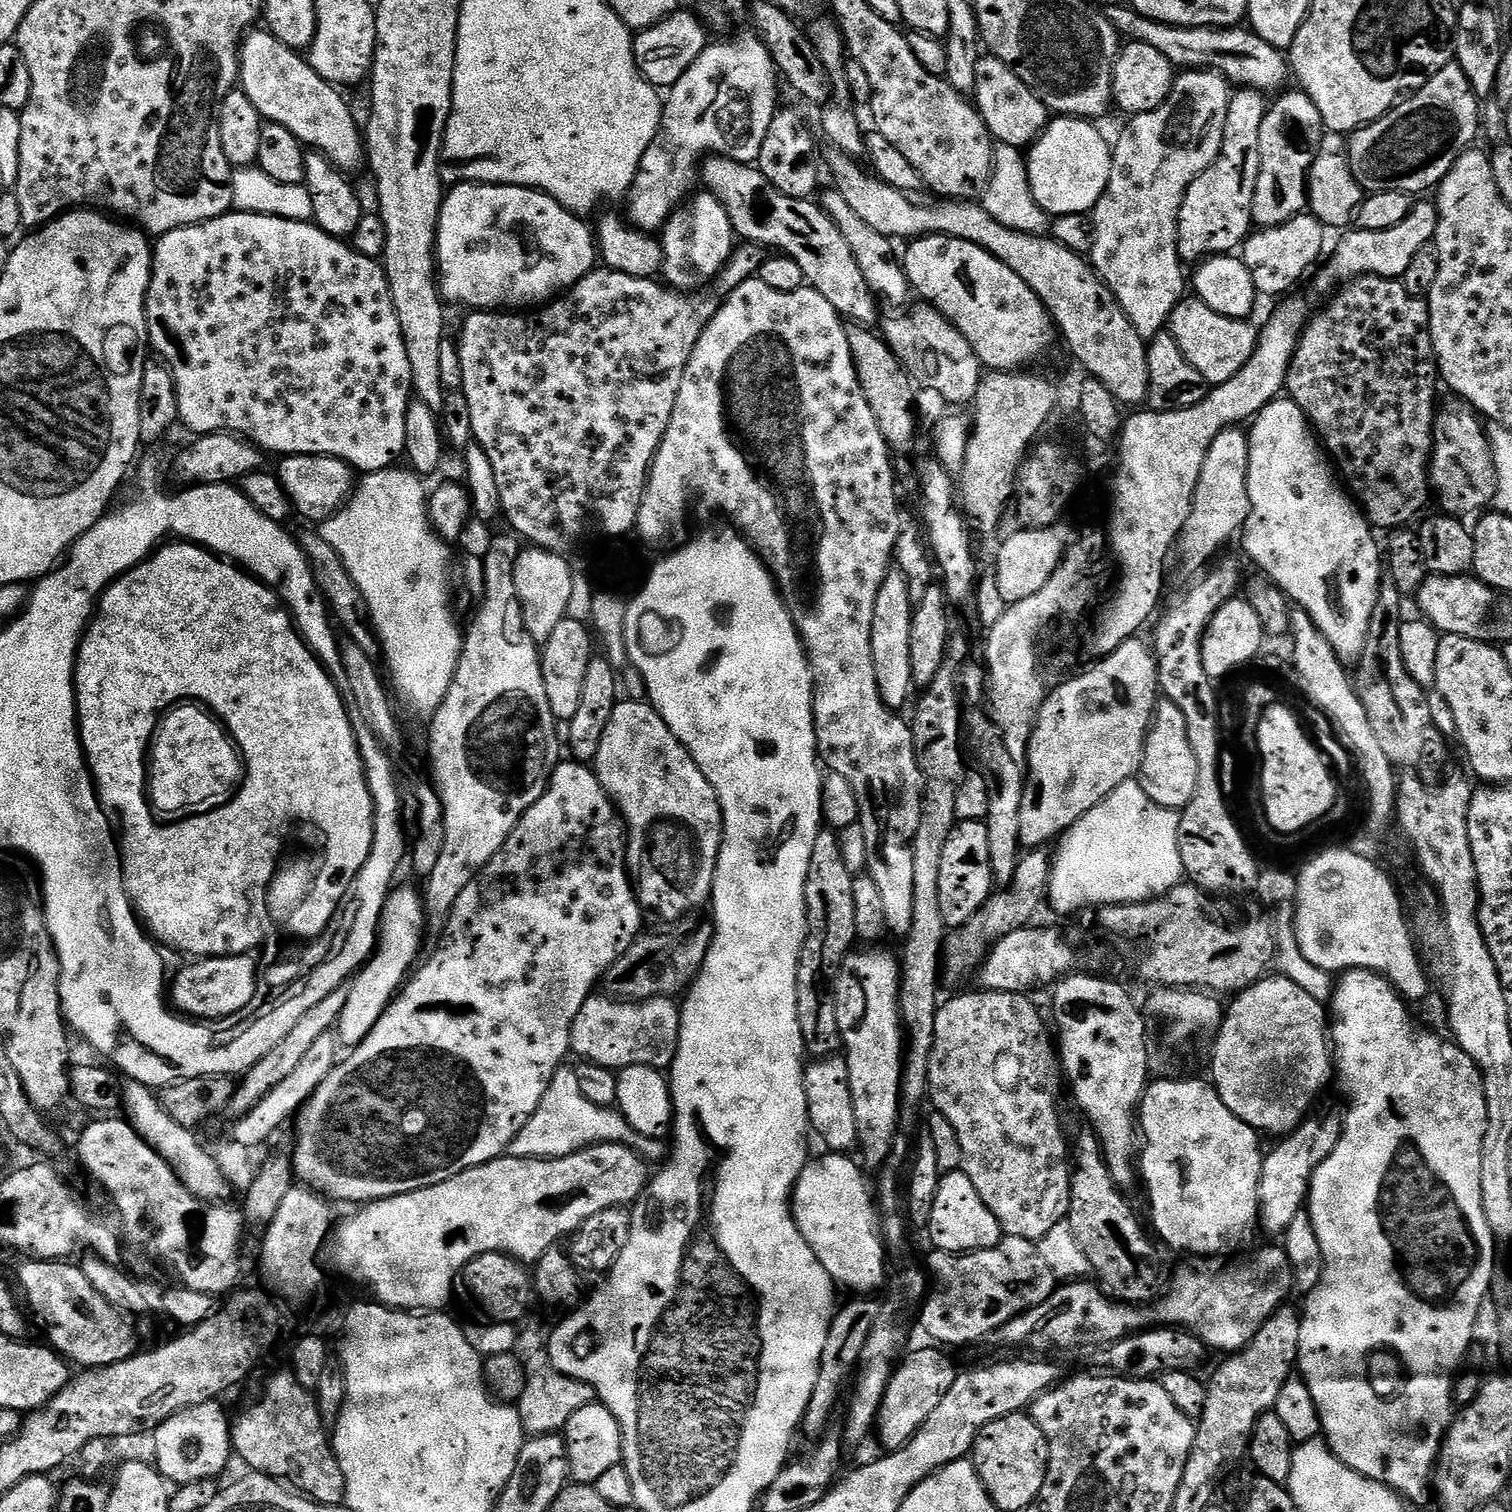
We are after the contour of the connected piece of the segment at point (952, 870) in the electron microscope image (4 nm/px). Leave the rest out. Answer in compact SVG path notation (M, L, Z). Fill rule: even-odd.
M962 820L950 830L942 850L942 867L938 874L938 902L942 902L945 929L960 928L984 905L994 892L990 870L990 837L982 820Z

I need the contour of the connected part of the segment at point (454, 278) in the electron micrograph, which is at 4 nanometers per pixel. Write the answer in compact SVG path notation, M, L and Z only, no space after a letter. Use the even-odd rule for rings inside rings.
M460 182L457 188L447 193L444 205L440 211L439 226L437 228L436 243L436 270L440 295L449 305L465 304L468 310L532 310L537 306L544 306L553 298L573 288L580 279L593 271L598 264L598 245L594 239L591 227L587 228L585 221L573 212L567 212L554 198L550 198L544 192L538 192L535 188L519 188L517 184L474 184Z

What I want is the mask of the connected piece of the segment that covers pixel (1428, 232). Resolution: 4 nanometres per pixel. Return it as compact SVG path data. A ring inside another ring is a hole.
M1416 202L1413 203L1411 214L1402 222L1398 222L1398 226L1390 226L1390 230L1345 231L1341 235L1345 236L1337 242L1332 257L1330 257L1331 252L1327 257L1328 265L1326 265L1326 260L1323 267L1315 273L1317 290L1331 293L1341 282L1351 282L1360 276L1403 277L1406 266L1410 266L1414 254L1418 254L1418 250L1422 250L1422 246L1433 243L1437 226L1438 214L1435 203L1420 204L1420 202Z

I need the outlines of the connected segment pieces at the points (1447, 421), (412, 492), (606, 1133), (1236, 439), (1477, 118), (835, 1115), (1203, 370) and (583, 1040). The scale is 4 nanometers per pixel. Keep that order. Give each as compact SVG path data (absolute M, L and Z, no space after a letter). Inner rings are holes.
M1441 411L1437 415L1430 465L1431 487L1440 491L1439 511L1457 518L1467 517L1467 512L1487 509L1495 501L1498 487L1496 458L1492 455L1489 433L1486 428L1484 432L1485 425L1475 411L1464 411L1468 412Z
M393 466L384 468L380 472L369 472L363 477L364 480L355 485L354 491L347 504L340 511L330 517L329 520L323 521L322 535L330 546L342 558L350 578L362 590L362 594L368 603L368 609L372 615L372 626L376 629L376 634L380 638L380 647L382 649L382 660L386 665L387 675L390 677L390 684L393 689L396 688L404 695L404 700L416 712L421 712L424 718L431 717L435 712L438 700L444 699L448 693L448 683L452 681L452 676L456 672L456 663L460 660L460 649L462 647L461 629L456 629L456 624L452 621L452 616L448 613L448 550L449 545L444 542L434 531L433 523L429 520L429 493L424 492L425 481L417 473L409 470L407 467Z
M561 1066L548 1083L546 1094L538 1110L526 1122L526 1126L514 1138L510 1152L513 1156L529 1158L555 1158L569 1156L594 1144L626 1144L635 1148L645 1161L660 1162L666 1156L664 1140L651 1140L649 1136L640 1136L626 1123L619 1111L611 1107L600 1107L590 1102L582 1094L578 1078L571 1067Z
M1233 426L1218 434L1207 452L1202 466L1192 509L1180 531L1178 552L1188 568L1211 565L1221 555L1220 551L1241 535L1252 509L1248 493L1249 444L1247 433ZM1213 559L1213 560L1212 560ZM1212 560L1212 561L1211 561ZM1204 564L1204 565L1203 565Z
M1453 62L1438 70L1436 76L1429 76L1419 88L1407 98L1401 99L1385 116L1379 116L1374 123L1357 128L1347 137L1350 170L1368 194L1373 192L1417 194L1416 192L1424 192L1427 188L1432 190L1444 179L1457 158L1467 148L1477 143L1476 135L1479 137L1481 132L1481 101L1474 94L1466 74L1462 74L1459 64Z
M843 1055L816 1058L805 1067L804 1089L811 1131L824 1139L829 1153L848 1154L857 1147L858 1122L854 1118L854 1098L850 1098L850 1070Z
M1185 298L1174 306L1166 325L1171 332L1174 342L1178 342L1178 350L1208 380L1209 385L1225 384L1246 366L1246 362L1254 354L1258 343L1258 332L1251 328L1248 320L1226 318L1226 314L1218 314L1218 310L1210 310L1206 302L1198 298Z
M593 994L578 1010L572 1027L571 1051L577 1052L581 1061L598 1067L619 1070L630 1066L650 1066L661 1070L671 1069L680 1041L680 1009L675 999L652 996L648 1000L617 1000L607 994Z

